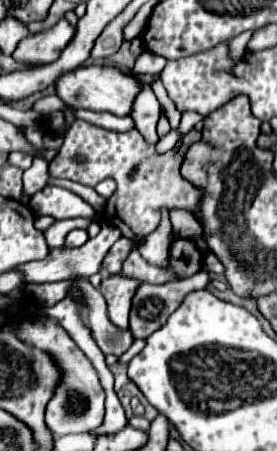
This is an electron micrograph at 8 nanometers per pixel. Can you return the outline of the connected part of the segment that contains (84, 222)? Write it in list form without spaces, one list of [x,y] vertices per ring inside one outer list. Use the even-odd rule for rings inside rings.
[[[98,211],[94,219],[64,219],[64,221],[54,223],[50,229],[44,231],[46,241],[48,241],[48,247],[62,247],[62,245],[64,245],[64,237],[66,237],[72,229],[88,229],[88,225],[90,225],[92,221],[98,221],[100,217],[102,217],[102,211]]]

